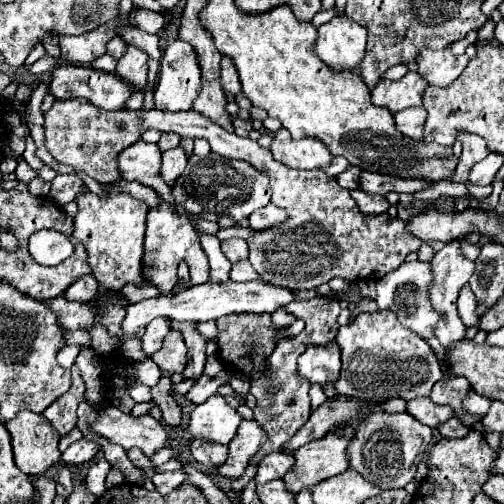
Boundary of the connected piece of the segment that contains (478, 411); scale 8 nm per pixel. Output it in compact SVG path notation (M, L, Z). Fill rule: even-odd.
M470 389L470 391L468 391L468 395L462 399L464 409L466 409L470 415L474 415L476 419L480 419L480 417L484 417L484 415L488 413L490 403L492 403L492 401L490 401L488 397L484 397L484 395L476 393L474 389Z

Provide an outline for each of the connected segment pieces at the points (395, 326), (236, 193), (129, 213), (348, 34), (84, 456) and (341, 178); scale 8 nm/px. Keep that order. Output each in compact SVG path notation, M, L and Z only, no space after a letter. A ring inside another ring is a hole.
M392 311L360 313L352 323L340 327L336 343L342 351L342 371L336 381L336 391L340 395L372 401L402 397L410 401L418 395L430 395L432 385L442 379L442 365L432 347L404 329Z
M208 153L206 157L192 155L188 159L184 173L172 185L172 197L188 213L202 219L220 221L222 217L230 217L234 221L242 221L248 219L248 215L256 209L268 205L270 187L268 177L258 173L252 165L244 161L230 161L218 153Z
M84 191L84 195L76 199L76 203L78 213L74 217L72 235L84 243L92 275L98 279L100 287L104 287L104 291L120 291L128 283L138 287L148 285L148 281L142 275L148 205L144 201L134 199L128 193L98 197L90 191Z
M334 17L318 27L316 53L336 73L358 69L364 59L366 31L352 19Z
M80 439L80 441L72 443L72 445L62 453L62 461L64 461L66 465L80 465L80 463L84 463L84 461L90 461L90 459L96 455L98 449L100 449L100 447L98 447L94 441Z
M348 167L344 173L336 175L336 181L340 187L344 187L348 191L356 191L356 189L360 189L360 175L362 175L360 167Z

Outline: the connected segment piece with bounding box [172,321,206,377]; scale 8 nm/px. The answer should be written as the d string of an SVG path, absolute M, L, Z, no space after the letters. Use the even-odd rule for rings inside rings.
M172 321L172 327L182 331L184 341L188 345L188 365L184 369L184 377L200 377L204 371L204 359L206 359L206 337L196 329L198 323L176 323Z

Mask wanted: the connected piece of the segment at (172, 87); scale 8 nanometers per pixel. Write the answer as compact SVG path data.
M184 41L168 45L158 85L154 89L154 107L164 111L188 111L200 93L200 67L196 53Z

